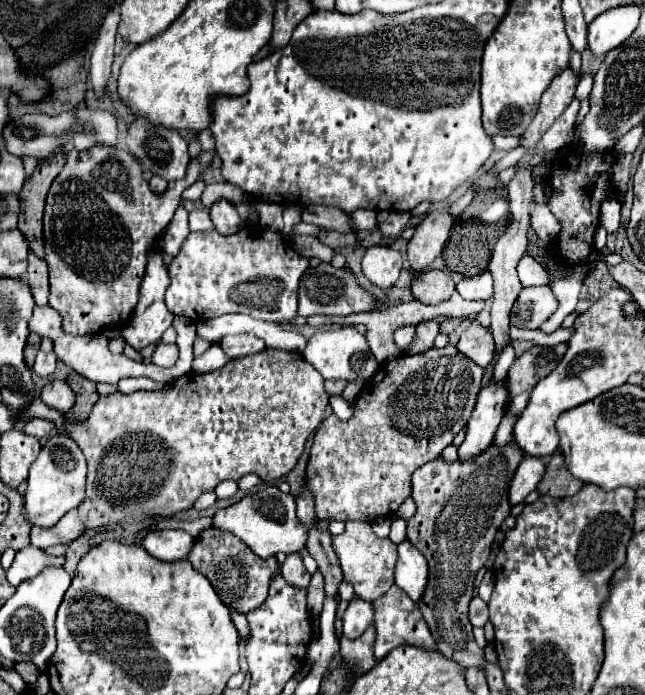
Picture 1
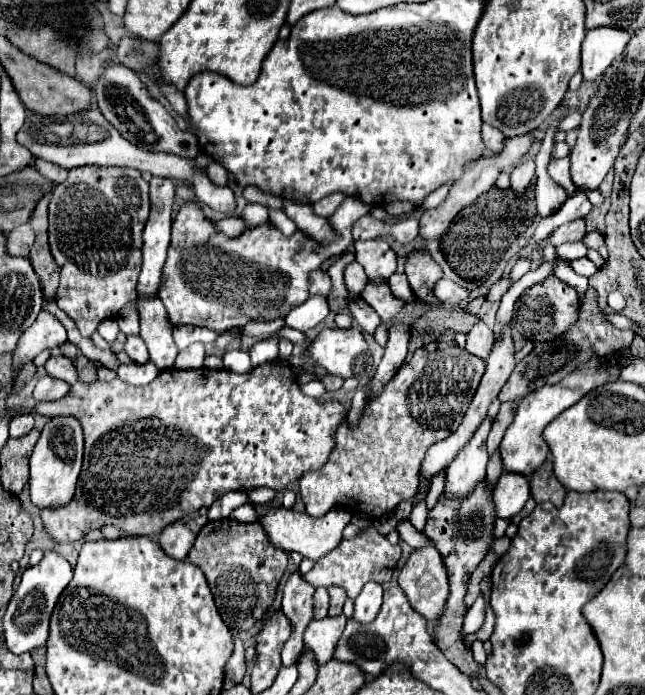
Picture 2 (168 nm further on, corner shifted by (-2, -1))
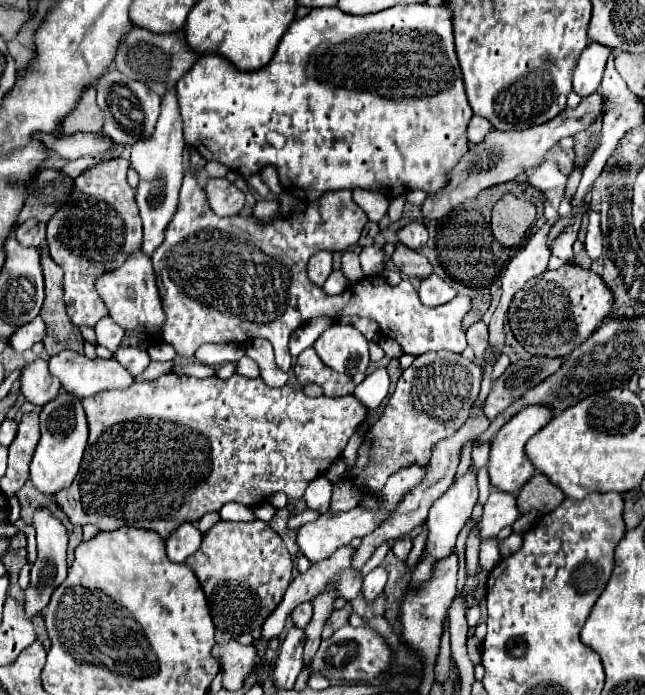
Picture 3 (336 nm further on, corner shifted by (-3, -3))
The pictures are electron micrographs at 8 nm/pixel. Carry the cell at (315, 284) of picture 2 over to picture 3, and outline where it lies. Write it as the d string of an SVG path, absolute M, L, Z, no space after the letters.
M319 251L317 255L313 255L307 263L307 273L309 279L313 283L317 283L319 287L325 283L325 279L329 277L329 273L333 271L333 255L329 251Z

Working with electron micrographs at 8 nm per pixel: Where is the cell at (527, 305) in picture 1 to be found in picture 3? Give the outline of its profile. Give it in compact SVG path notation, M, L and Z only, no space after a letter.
M569 263L557 271L545 271L529 279L525 287L515 293L509 307L509 325L527 353L539 357L567 357L609 317L613 303L613 293L605 287L601 275L577 263Z

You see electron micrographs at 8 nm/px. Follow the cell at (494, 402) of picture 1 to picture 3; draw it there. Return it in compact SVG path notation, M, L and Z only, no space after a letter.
M467 471L463 477L459 477L431 507L427 519L425 519L425 527L427 527L427 541L425 541L425 549L423 555L415 567L415 571L411 573L411 581L409 581L409 589L419 589L423 583L427 583L431 579L431 571L433 565L445 557L449 557L455 549L455 539L461 531L461 527L465 525L465 521L469 519L473 507L477 503L477 475Z

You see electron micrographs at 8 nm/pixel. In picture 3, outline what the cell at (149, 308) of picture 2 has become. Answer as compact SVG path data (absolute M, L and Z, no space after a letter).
M141 249L133 251L133 255L129 255L129 259L125 259L125 263L121 267L117 267L117 271L109 271L105 275L99 275L95 281L95 287L103 299L109 315L113 317L113 321L119 327L143 331L147 335L157 335L161 331L161 325L165 321L165 313L161 307L161 297L157 291L151 259Z

